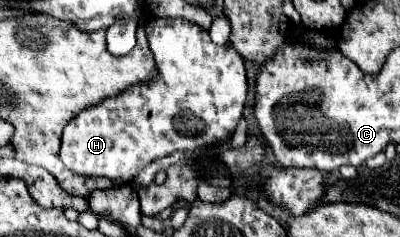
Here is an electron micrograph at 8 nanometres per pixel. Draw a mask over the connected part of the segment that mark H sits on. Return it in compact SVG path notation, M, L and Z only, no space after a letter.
M148 19L146 37L156 61L156 75L146 83L126 87L122 93L108 97L96 105L82 109L62 133L62 163L66 169L88 175L108 177L120 183L132 183L134 177L150 163L164 159L176 151L192 153L214 141L226 141L234 135L246 106L248 85L244 59L232 47L220 47L210 41L208 31L188 19Z

